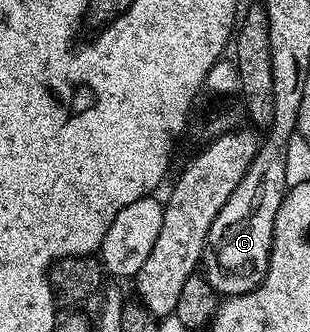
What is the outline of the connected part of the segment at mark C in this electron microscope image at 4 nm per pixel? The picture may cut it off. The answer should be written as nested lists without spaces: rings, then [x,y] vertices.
[[[268,128],[265,137],[244,177],[212,222],[207,238],[207,247],[203,251],[202,272],[206,281],[211,284],[217,295],[226,298],[247,294],[247,292],[256,289],[267,274],[272,240],[274,239],[276,212],[279,211],[280,204],[283,203],[283,196],[286,195],[288,189],[287,154],[288,140],[291,139],[291,136],[282,134],[282,130]]]

